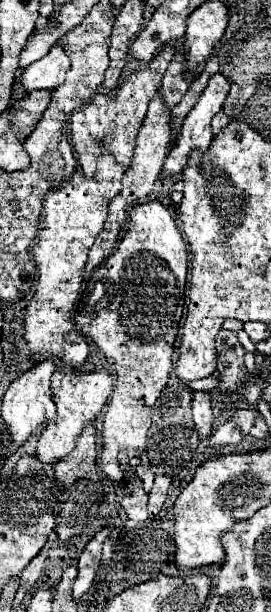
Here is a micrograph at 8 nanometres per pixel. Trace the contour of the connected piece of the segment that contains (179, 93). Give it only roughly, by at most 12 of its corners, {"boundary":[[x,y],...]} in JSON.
{"boundary":[[183,53],[169,63],[159,95],[167,109],[187,93]]}

